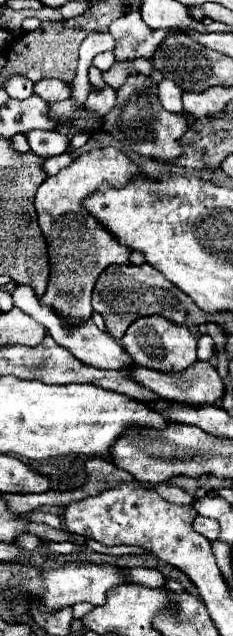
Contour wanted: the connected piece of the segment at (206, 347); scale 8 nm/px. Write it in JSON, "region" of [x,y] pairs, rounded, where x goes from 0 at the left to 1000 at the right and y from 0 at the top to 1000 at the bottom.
{"region":[[[893,525],[858,528],[850,531],[850,566],[901,566],[910,563],[910,547],[918,547],[918,541],[910,541],[901,528]]]}

